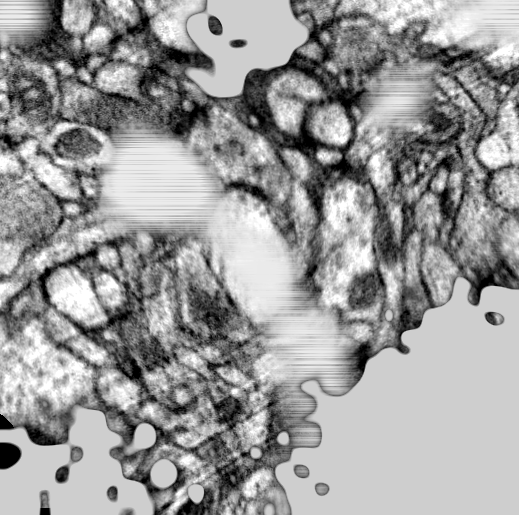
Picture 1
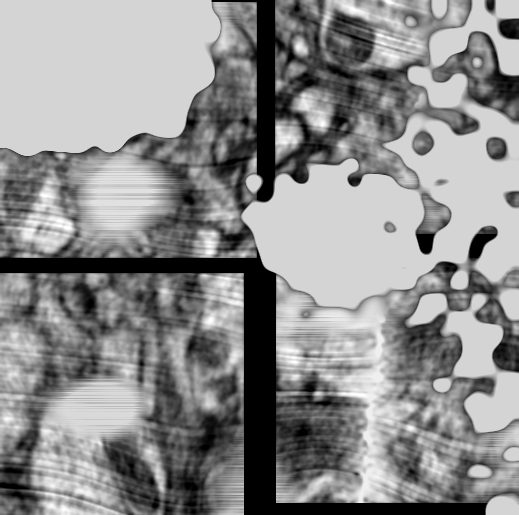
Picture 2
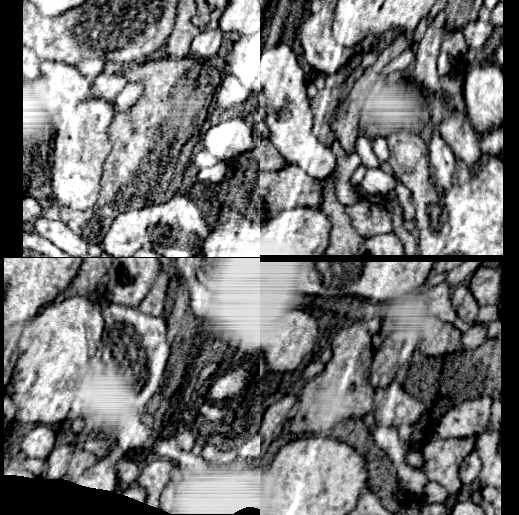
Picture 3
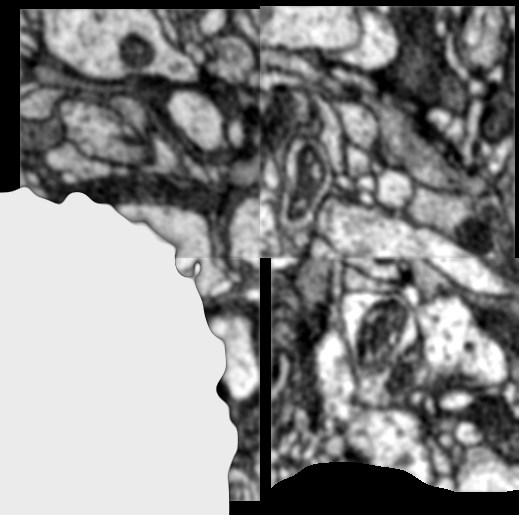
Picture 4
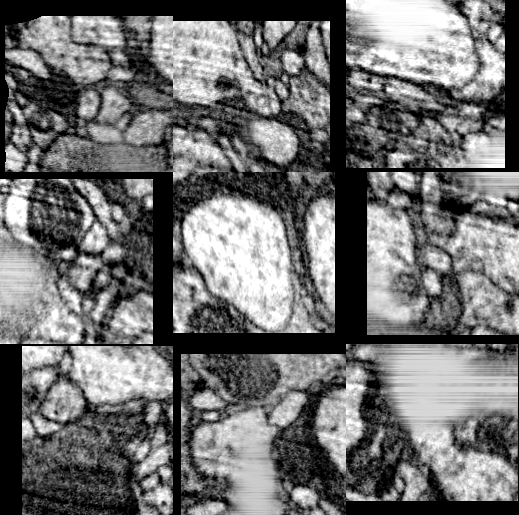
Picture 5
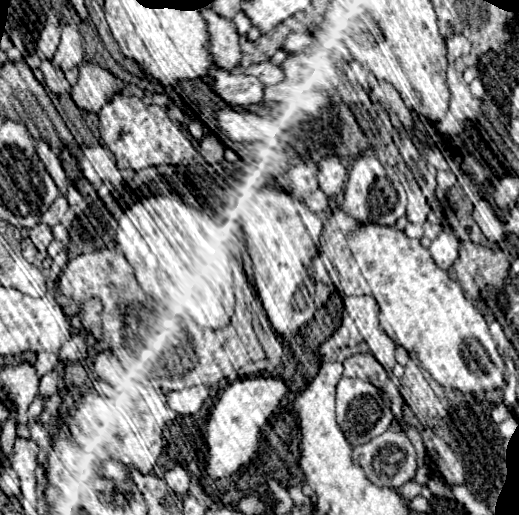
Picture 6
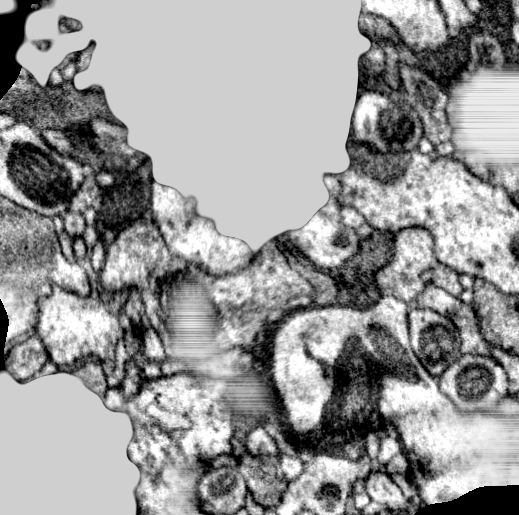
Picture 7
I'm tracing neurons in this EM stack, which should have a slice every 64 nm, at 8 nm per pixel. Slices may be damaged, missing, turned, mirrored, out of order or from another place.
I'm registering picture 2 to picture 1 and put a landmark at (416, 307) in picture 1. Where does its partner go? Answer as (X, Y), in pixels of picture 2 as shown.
(156, 388)

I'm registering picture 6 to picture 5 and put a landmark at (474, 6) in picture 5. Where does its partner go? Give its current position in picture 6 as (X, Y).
(457, 38)

